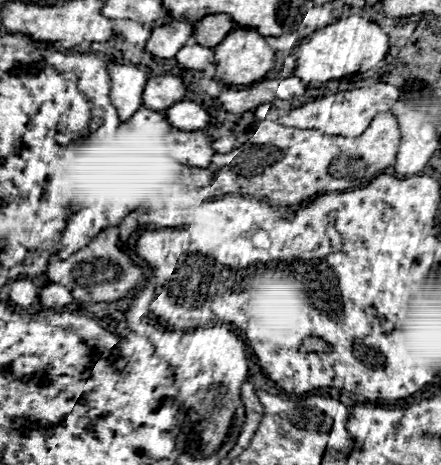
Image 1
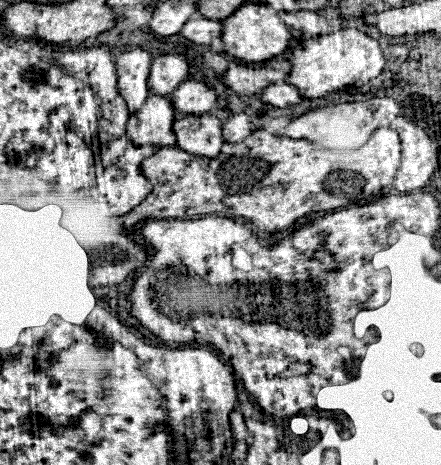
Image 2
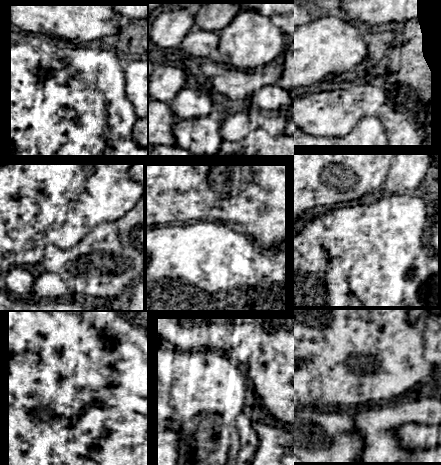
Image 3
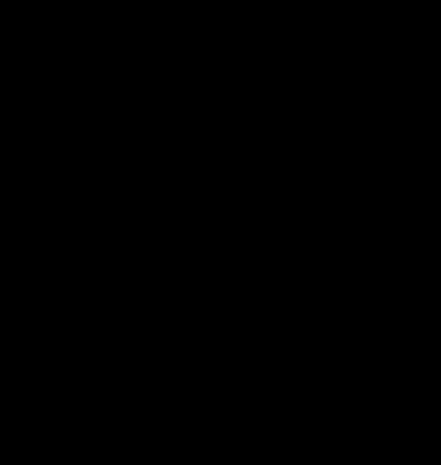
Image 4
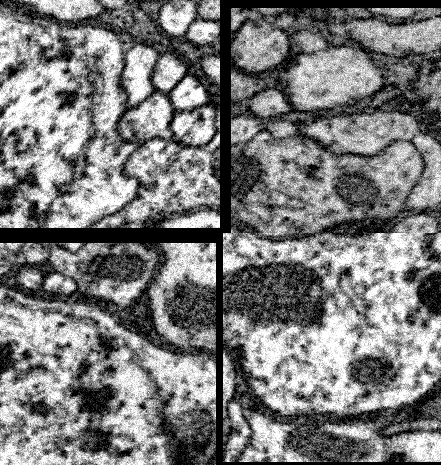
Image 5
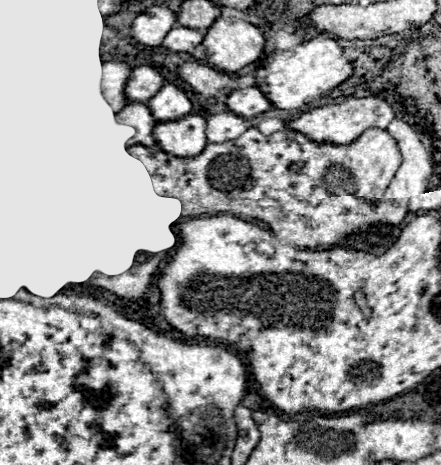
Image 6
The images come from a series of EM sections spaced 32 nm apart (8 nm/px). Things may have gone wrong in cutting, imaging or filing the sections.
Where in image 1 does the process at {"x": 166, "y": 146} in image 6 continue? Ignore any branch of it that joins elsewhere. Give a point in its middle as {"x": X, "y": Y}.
{"x": 192, "y": 149}

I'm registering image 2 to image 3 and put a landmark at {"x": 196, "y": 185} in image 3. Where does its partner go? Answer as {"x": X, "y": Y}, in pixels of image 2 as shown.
{"x": 205, "y": 182}

